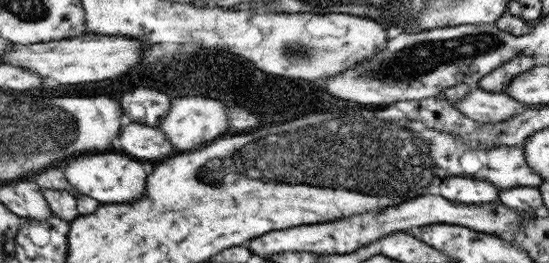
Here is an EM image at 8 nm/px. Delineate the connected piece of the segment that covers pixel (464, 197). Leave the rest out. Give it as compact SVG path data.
M451 176L441 181L439 195L454 203L472 205L499 200L499 189L482 179Z

